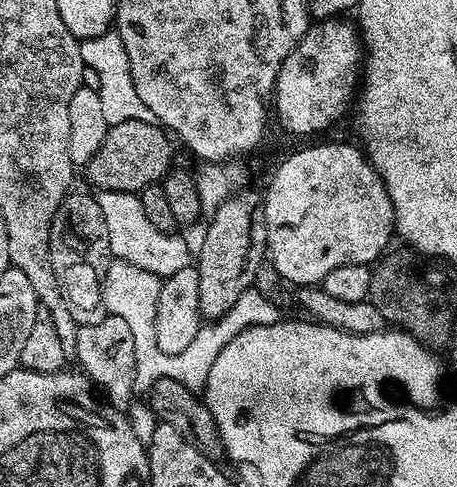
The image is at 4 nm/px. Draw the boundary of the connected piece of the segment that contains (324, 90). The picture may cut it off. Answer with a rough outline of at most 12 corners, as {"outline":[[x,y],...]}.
{"outline":[[311,21],[280,64],[272,102],[318,134],[355,101],[357,25]]}

